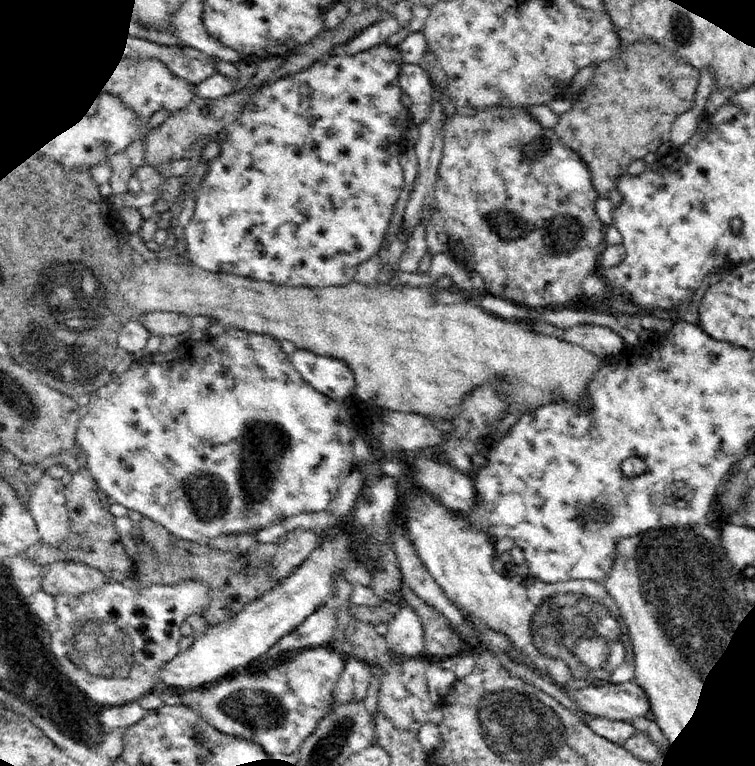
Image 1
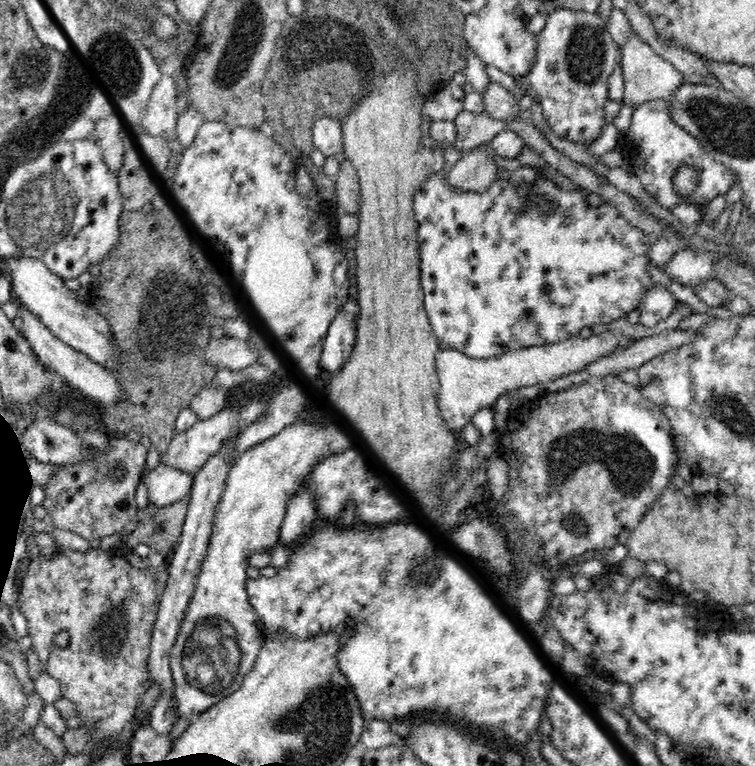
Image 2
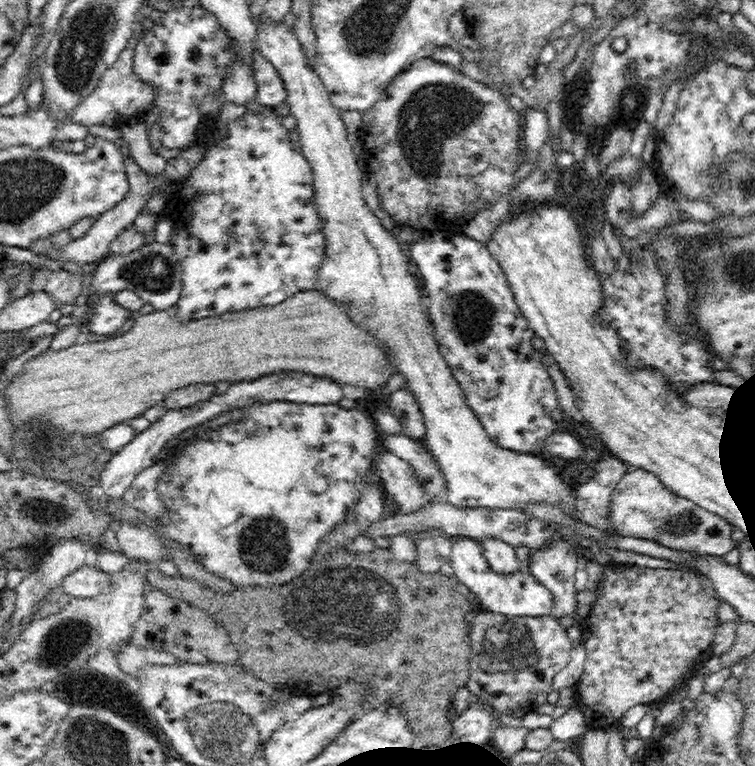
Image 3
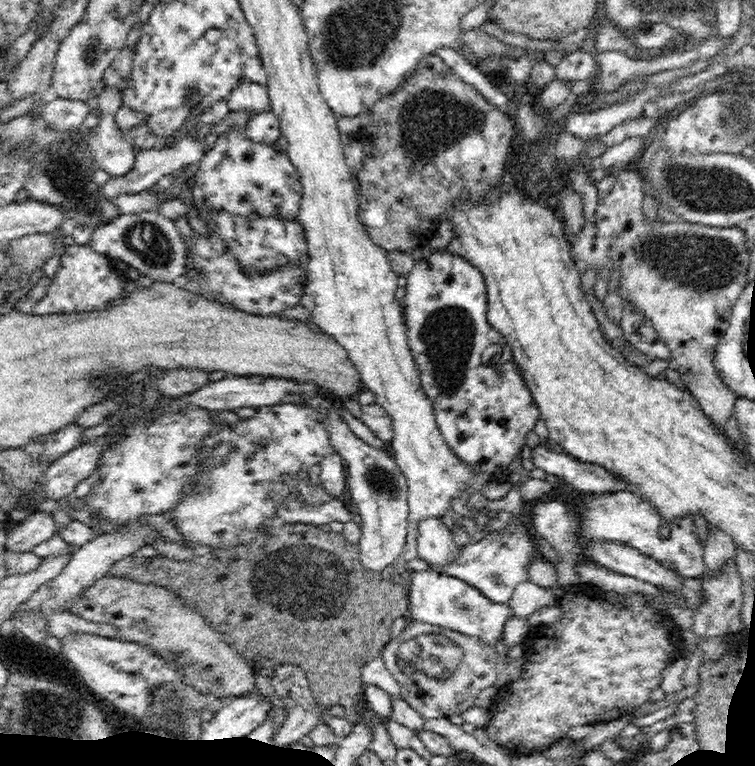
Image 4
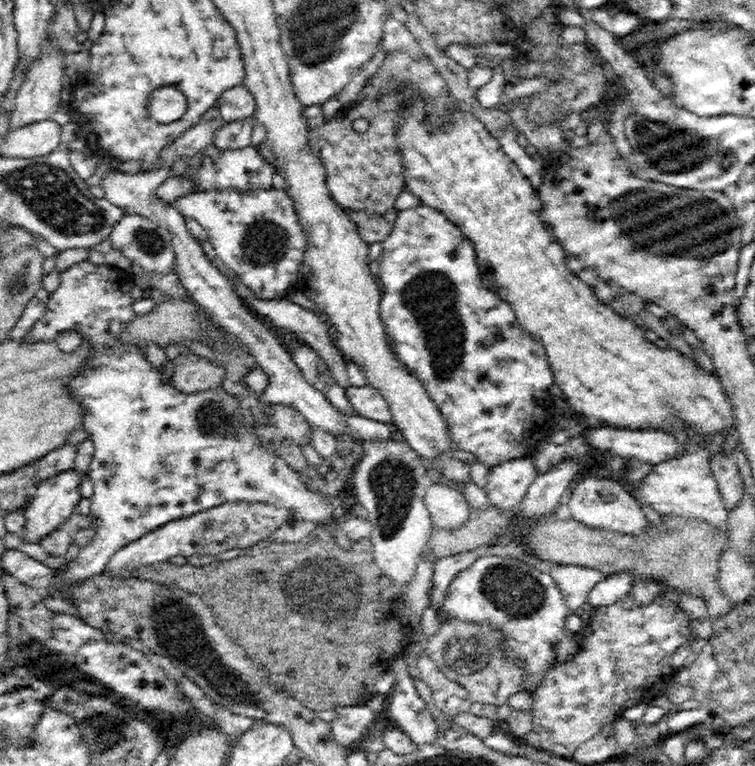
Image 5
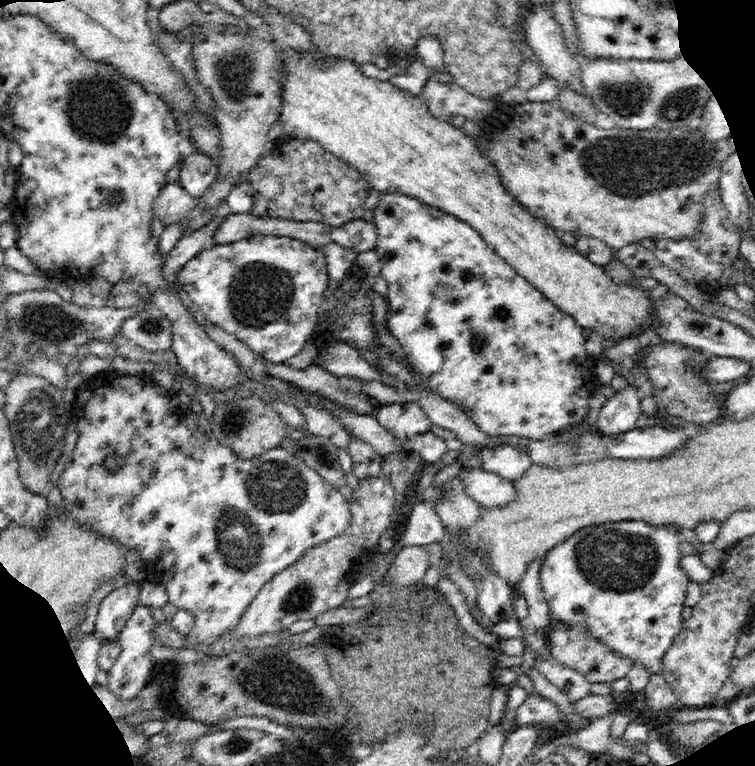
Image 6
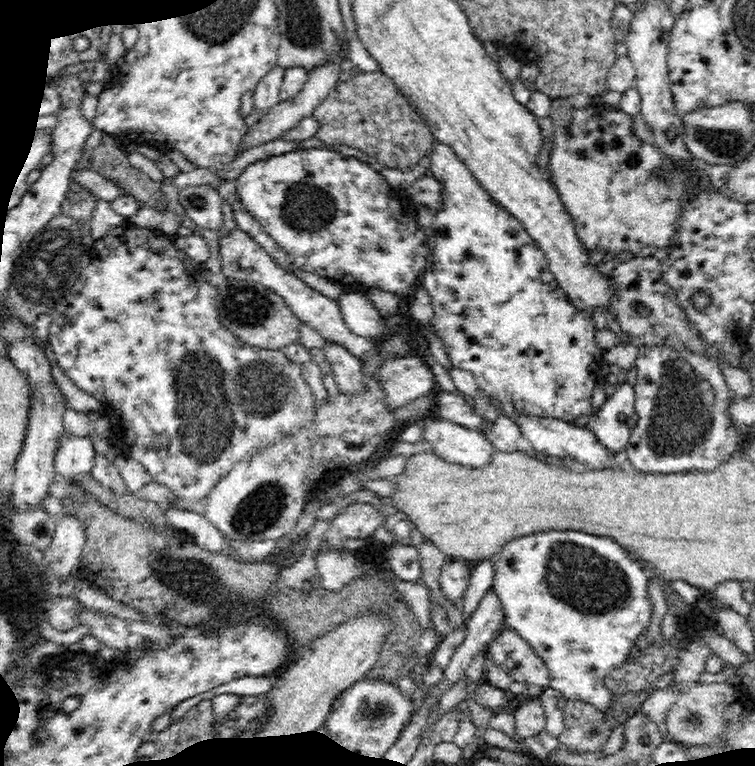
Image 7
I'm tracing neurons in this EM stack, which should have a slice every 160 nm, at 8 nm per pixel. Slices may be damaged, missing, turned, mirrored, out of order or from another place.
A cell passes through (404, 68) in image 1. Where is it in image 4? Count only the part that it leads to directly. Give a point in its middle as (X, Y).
(172, 50)

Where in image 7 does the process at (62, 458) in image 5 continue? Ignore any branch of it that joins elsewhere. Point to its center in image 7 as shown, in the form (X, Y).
(74, 455)

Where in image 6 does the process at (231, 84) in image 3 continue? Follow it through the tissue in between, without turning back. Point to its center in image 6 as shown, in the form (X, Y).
(200, 170)

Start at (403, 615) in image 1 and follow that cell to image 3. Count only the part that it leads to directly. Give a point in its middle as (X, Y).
(501, 557)

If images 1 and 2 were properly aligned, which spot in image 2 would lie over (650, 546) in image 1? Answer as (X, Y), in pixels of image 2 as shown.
(321, 685)

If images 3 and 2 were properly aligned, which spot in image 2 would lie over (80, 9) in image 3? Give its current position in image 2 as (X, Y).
(746, 116)

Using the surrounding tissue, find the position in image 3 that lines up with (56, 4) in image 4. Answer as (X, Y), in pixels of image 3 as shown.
(34, 28)

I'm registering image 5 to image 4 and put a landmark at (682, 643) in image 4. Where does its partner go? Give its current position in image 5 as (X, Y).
(701, 621)

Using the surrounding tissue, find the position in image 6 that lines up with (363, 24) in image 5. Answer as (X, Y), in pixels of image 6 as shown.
(279, 52)

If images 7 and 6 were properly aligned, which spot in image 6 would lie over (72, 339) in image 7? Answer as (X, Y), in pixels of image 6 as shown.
(85, 505)

